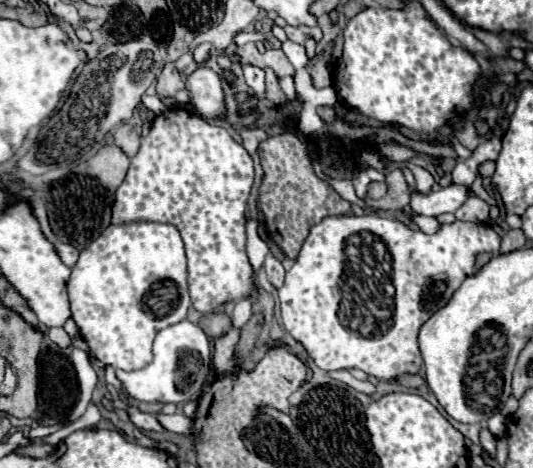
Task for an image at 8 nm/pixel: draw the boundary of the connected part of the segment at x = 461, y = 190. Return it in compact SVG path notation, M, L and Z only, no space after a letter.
M449 185L437 191L431 191L429 195L419 195L412 192L410 206L419 215L429 215L437 217L441 213L455 213L467 199L469 199L469 189L463 185Z

